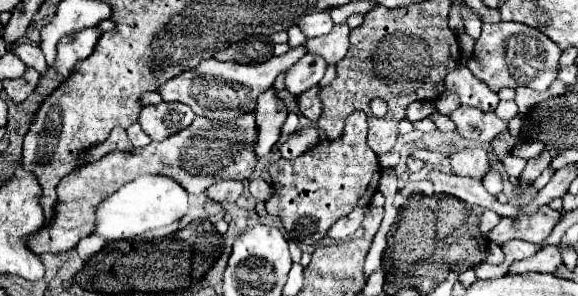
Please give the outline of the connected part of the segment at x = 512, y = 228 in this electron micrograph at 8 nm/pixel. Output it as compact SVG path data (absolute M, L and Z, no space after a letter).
M542 206L536 214L532 214L532 218L500 218L500 222L490 232L490 238L496 244L502 244L514 238L520 238L532 244L542 244L550 236L552 228L558 224L560 218L562 214L556 210L552 214L550 206Z

